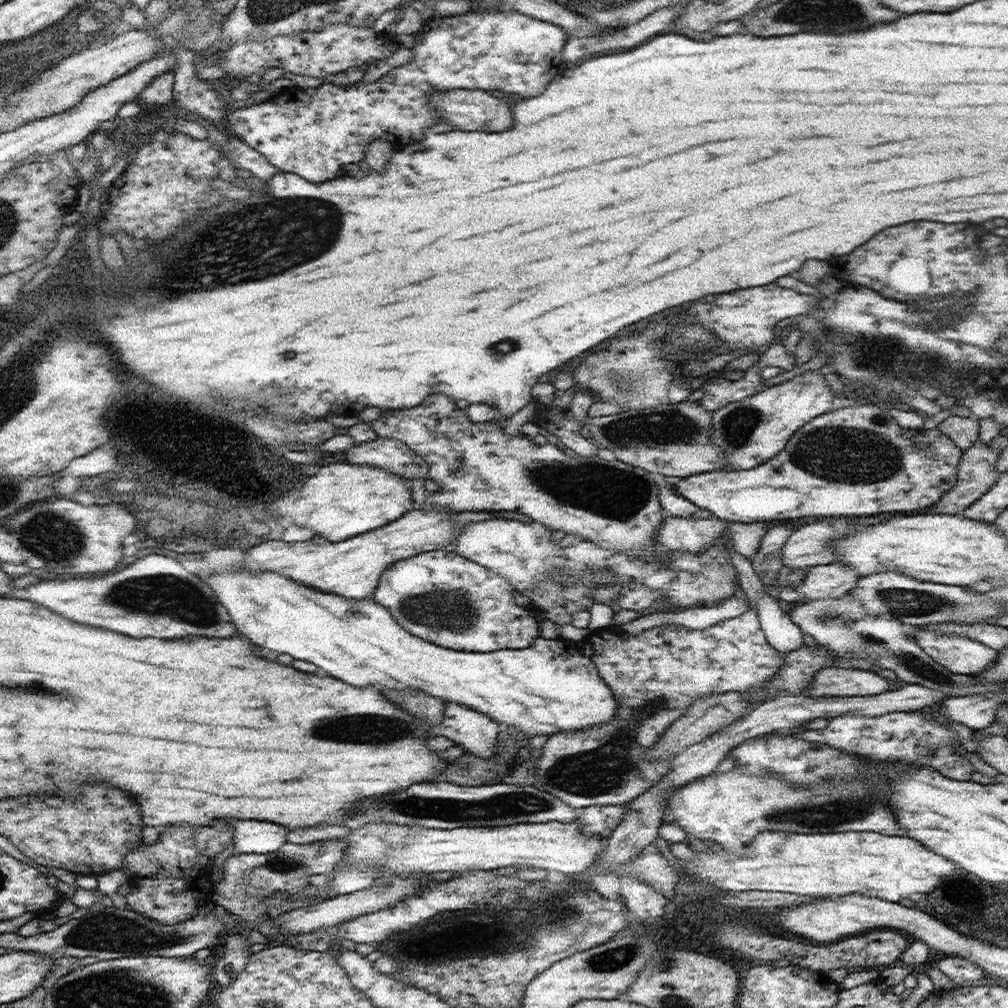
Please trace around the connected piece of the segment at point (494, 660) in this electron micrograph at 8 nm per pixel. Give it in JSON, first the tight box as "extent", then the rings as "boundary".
{"extent":[206,568,616,738],"boundary":[[[234,568],[234,572],[226,570],[222,574],[210,575],[210,578],[206,578],[206,582],[210,584],[212,591],[218,596],[218,600],[224,604],[224,608],[228,610],[230,618],[234,618],[234,626],[238,632],[242,632],[246,638],[250,638],[254,644],[258,646],[264,646],[264,648],[270,648],[274,652],[280,652],[280,654],[290,654],[294,656],[296,660],[308,660],[316,666],[320,666],[324,672],[328,672],[330,676],[334,678],[340,678],[352,686],[370,686],[370,684],[382,684],[382,688],[398,688],[398,690],[424,690],[426,694],[434,696],[442,700],[443,702],[458,702],[458,704],[464,704],[464,706],[470,706],[472,710],[476,712],[486,712],[486,716],[494,718],[496,722],[502,722],[502,724],[508,724],[508,726],[514,726],[518,730],[522,730],[524,734],[528,734],[528,737],[532,738],[540,736],[540,734],[556,734],[556,732],[562,732],[562,730],[580,730],[580,728],[590,728],[594,726],[596,722],[598,724],[604,724],[604,722],[610,722],[612,716],[616,716],[616,697],[609,686],[606,686],[606,681],[598,676],[599,672],[596,672],[597,668],[593,664],[590,657],[584,656],[580,650],[582,646],[572,640],[556,638],[546,639],[538,637],[532,646],[528,648],[522,648],[521,650],[501,649],[493,652],[465,652],[465,651],[454,651],[451,648],[444,648],[436,644],[432,644],[427,640],[418,638],[410,631],[406,631],[400,624],[394,620],[388,609],[382,607],[382,605],[376,603],[374,600],[365,599],[346,599],[340,594],[330,594],[324,591],[318,591],[314,587],[306,587],[301,582],[296,582],[287,576],[282,576],[279,572],[272,570],[265,570],[264,572],[251,572],[247,568]]]}

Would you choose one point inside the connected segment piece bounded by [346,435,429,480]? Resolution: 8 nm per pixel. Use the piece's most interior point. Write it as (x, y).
(389, 453)

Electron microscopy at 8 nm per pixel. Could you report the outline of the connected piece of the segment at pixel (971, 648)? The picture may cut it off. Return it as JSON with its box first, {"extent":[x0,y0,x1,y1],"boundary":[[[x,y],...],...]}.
{"extent":[915,627,996,676],"boundary":[[[916,627],[915,641],[938,665],[945,667],[951,673],[977,676],[988,671],[996,663],[996,650],[964,635],[942,635],[927,628]]]}

